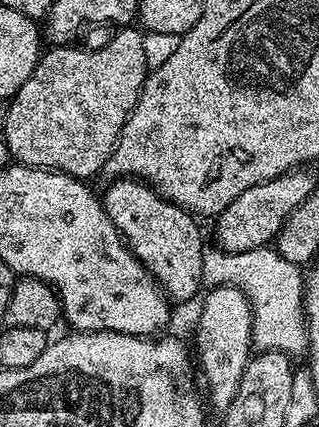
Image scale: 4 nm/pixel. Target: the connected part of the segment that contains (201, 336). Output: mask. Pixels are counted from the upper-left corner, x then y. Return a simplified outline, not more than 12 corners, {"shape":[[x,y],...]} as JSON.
{"shape":[[211,287],[196,363],[211,399],[236,398],[254,314],[238,287]]}

